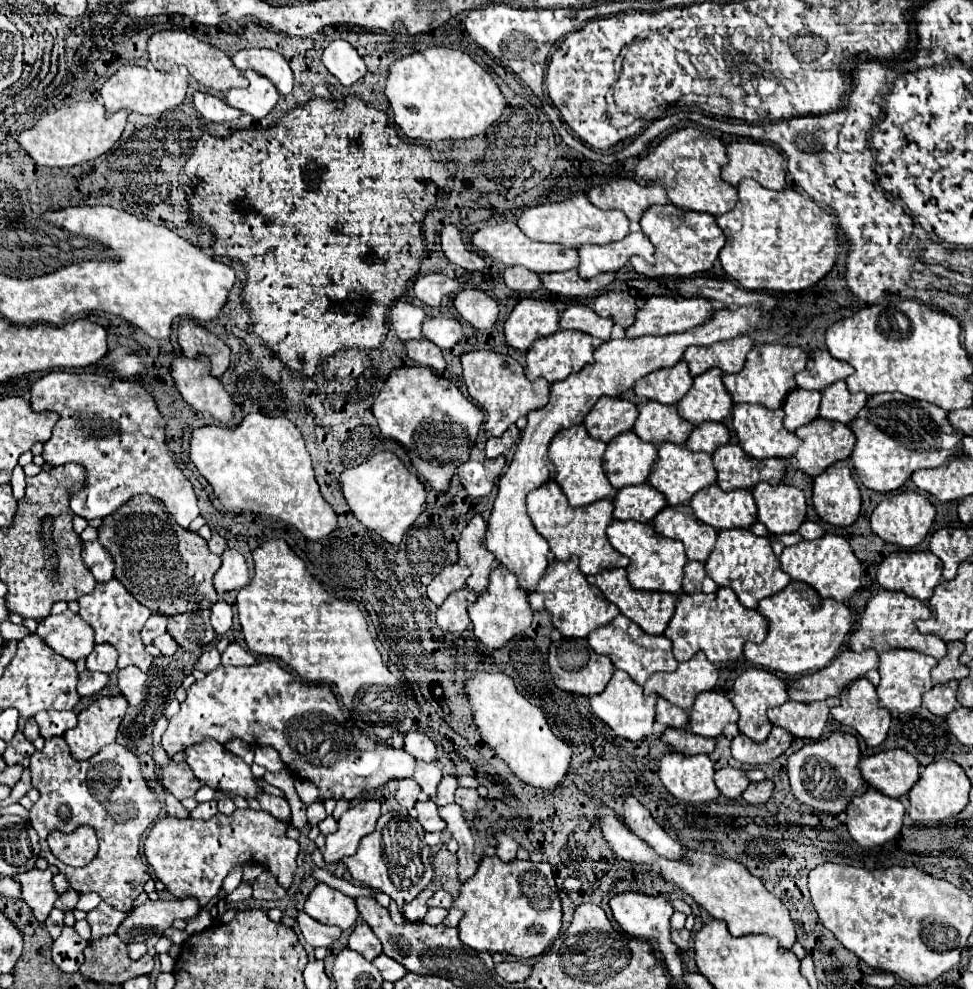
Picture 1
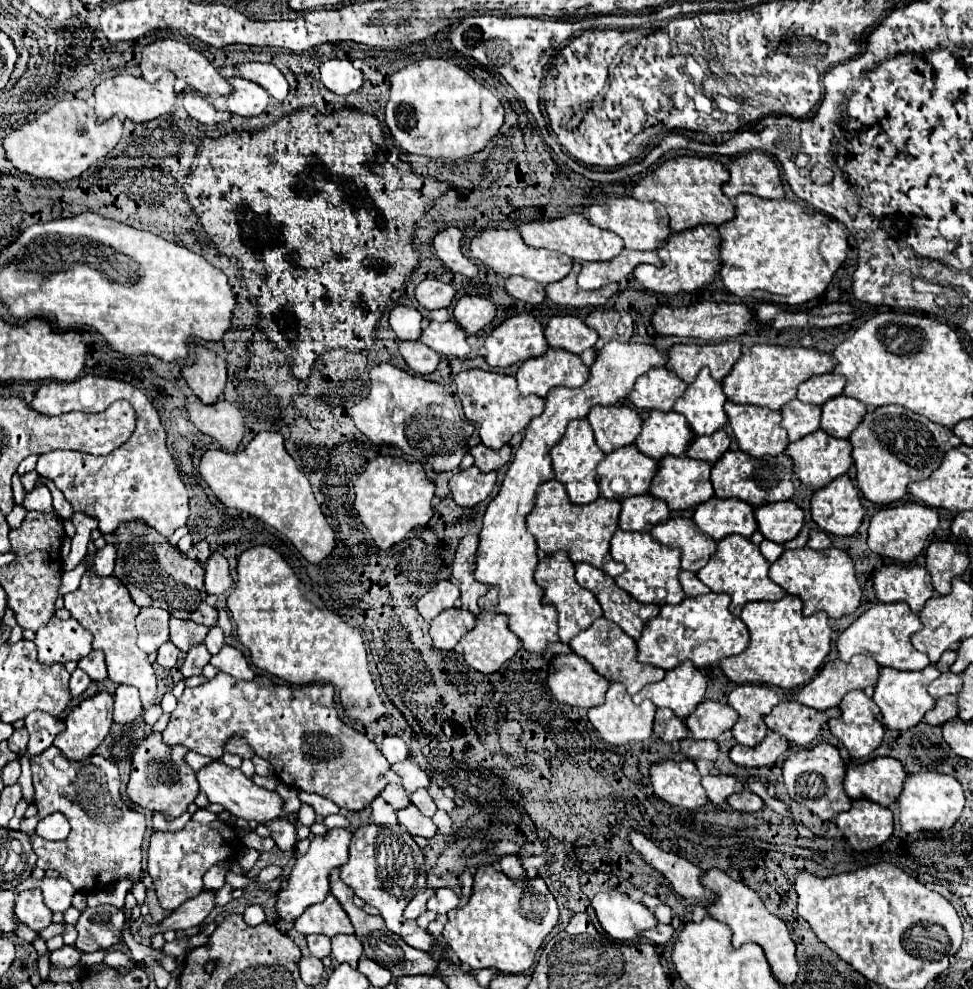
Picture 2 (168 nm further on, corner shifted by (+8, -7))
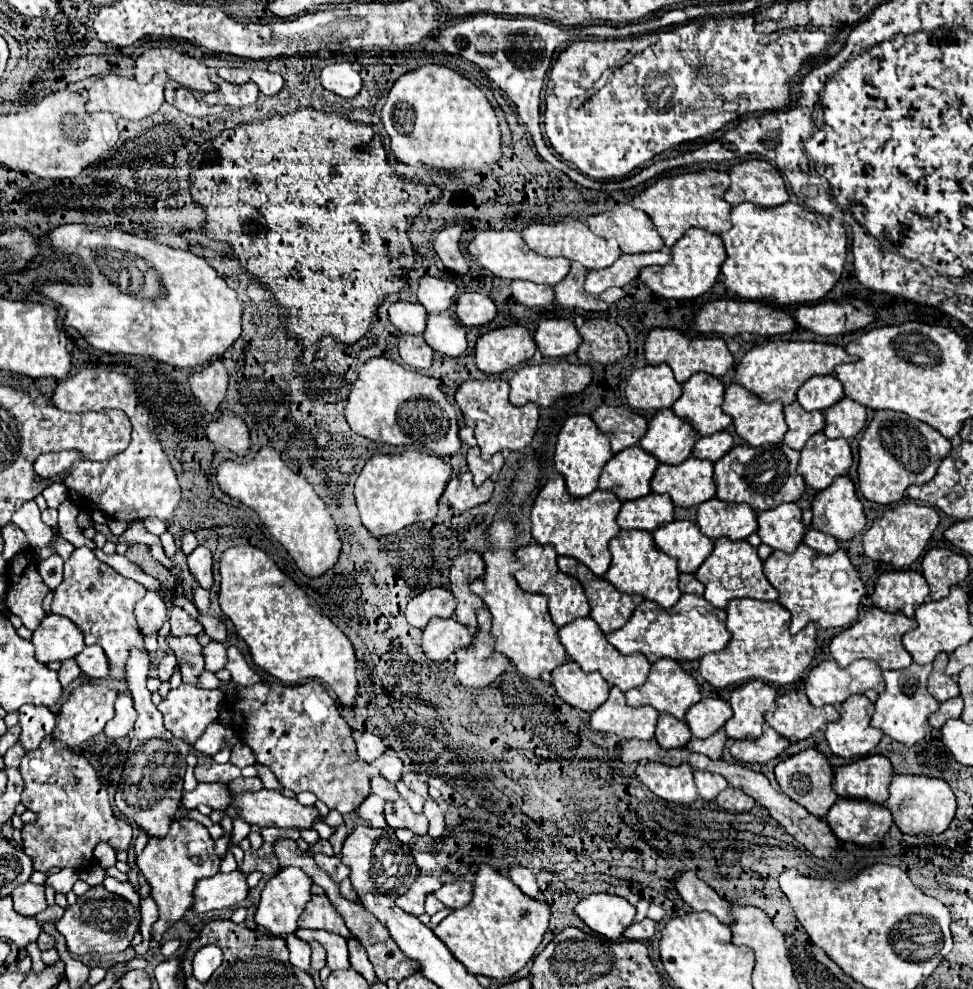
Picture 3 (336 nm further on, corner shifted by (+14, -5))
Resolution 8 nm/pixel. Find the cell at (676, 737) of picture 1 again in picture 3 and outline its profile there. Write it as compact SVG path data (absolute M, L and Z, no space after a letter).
M716 732L710 738L704 738L704 740L692 738L686 744L686 748L692 750L692 752L700 752L700 754L712 758L712 760L718 760L718 758L722 758L722 752L726 748L726 740L728 740L728 736L724 732Z

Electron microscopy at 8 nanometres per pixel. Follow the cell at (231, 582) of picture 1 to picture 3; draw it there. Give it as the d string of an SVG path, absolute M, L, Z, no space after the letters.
M196 546L196 550L188 554L188 568L202 588L212 588L212 552L208 548Z

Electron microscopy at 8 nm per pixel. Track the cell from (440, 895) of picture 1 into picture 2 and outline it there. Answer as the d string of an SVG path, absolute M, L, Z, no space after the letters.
M440 888L440 890L436 890L436 894L428 900L428 910L432 910L432 912L436 912L436 914L446 914L448 910L452 910L452 908L456 908L458 906L458 896L452 892L452 890L448 890L448 888Z

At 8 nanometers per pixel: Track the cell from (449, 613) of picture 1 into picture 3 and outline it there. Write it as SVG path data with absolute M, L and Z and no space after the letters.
M434 618L426 628L422 636L422 650L424 654L434 662L448 660L458 648L470 646L472 634L466 626L456 622L454 618L442 620Z

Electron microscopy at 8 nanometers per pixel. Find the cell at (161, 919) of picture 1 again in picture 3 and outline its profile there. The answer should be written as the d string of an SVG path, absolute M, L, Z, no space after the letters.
M234 870L230 874L218 872L216 876L204 878L198 882L194 890L194 912L210 912L220 908L232 908L246 900L248 896L248 882L244 872Z

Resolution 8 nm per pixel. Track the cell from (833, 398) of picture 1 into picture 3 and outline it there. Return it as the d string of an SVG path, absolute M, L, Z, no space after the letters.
M842 398L836 406L824 412L826 428L824 434L828 438L854 438L866 428L866 408L850 398Z

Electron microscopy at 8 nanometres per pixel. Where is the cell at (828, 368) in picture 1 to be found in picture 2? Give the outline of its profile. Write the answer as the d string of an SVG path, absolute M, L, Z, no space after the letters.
M834 372L818 374L798 386L796 398L802 402L808 402L808 404L822 406L826 400L840 396L844 390L844 384L846 384L846 378L842 374L834 374Z

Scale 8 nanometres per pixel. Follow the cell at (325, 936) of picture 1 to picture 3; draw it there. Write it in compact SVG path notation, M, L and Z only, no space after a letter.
M310 942L310 946L312 946L312 962L310 962L310 966L312 966L314 972L320 972L326 966L326 952L318 942Z

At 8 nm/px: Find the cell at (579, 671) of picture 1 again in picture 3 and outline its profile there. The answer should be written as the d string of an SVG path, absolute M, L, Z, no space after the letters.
M566 662L552 672L552 686L556 694L570 706L584 712L594 712L606 702L610 686L600 674L582 672L576 662Z

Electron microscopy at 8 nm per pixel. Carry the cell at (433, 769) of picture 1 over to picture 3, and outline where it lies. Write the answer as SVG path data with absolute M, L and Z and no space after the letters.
M384 752L380 758L372 760L370 764L376 766L376 768L380 770L380 774L382 774L388 782L392 782L392 784L398 784L398 782L400 782L404 764L402 764L402 760L400 760L394 752Z

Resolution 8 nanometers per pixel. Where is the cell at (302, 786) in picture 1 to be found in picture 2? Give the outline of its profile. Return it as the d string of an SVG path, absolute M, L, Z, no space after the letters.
M298 790L298 798L300 798L300 802L302 802L302 804L308 804L308 806L312 806L312 808L314 808L314 812L316 812L316 814L320 814L320 816L336 814L336 812L340 810L340 808L338 808L334 802L330 802L328 798L324 798L324 796L318 796L318 794L312 794L312 792Z

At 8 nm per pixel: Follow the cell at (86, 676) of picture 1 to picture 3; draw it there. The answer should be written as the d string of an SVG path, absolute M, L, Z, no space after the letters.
M68 658L68 660L64 660L62 662L62 668L58 670L58 678L60 678L60 684L66 688L74 678L78 678L78 674L80 674L80 668L78 668L78 664L76 664L76 660L74 658Z

